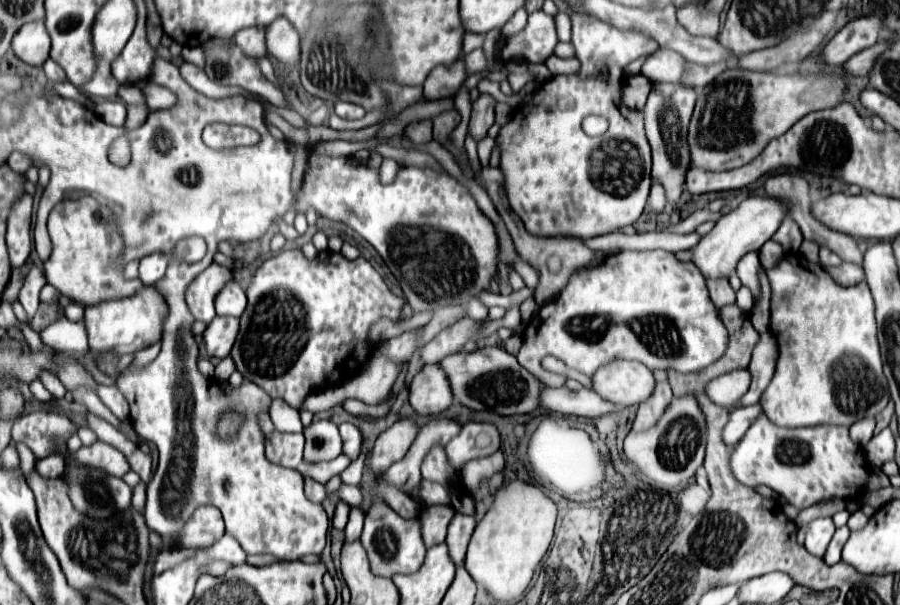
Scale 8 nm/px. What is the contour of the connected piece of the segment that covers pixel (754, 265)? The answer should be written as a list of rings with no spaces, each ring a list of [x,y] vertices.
[[[755,251],[743,255],[737,263],[737,269],[735,273],[739,275],[741,283],[747,285],[751,291],[753,291],[753,297],[759,299],[759,279],[757,279],[757,269],[759,269],[759,255]]]

